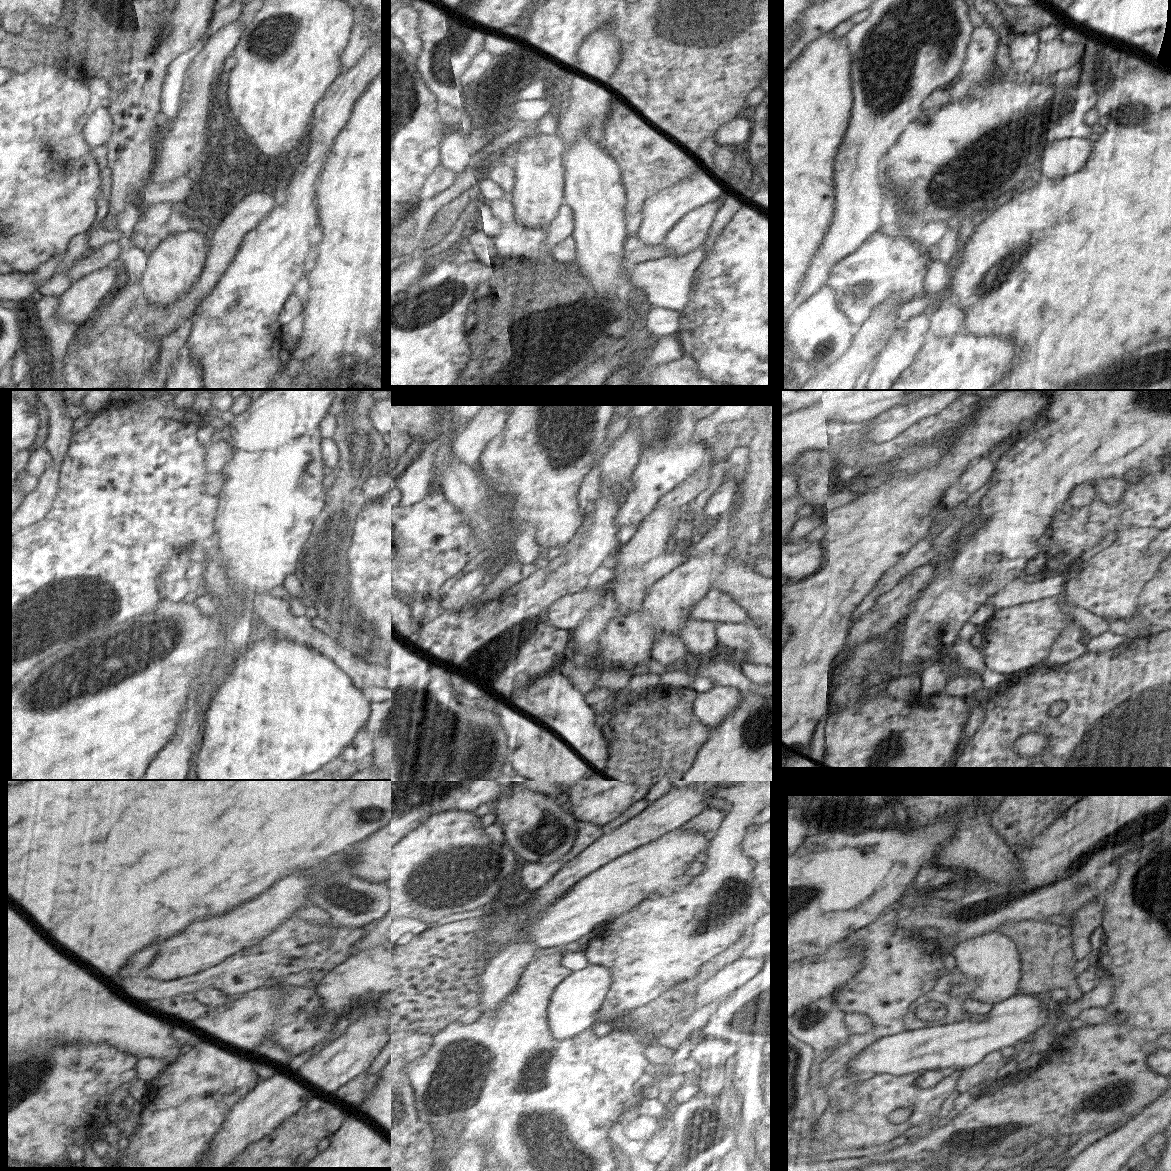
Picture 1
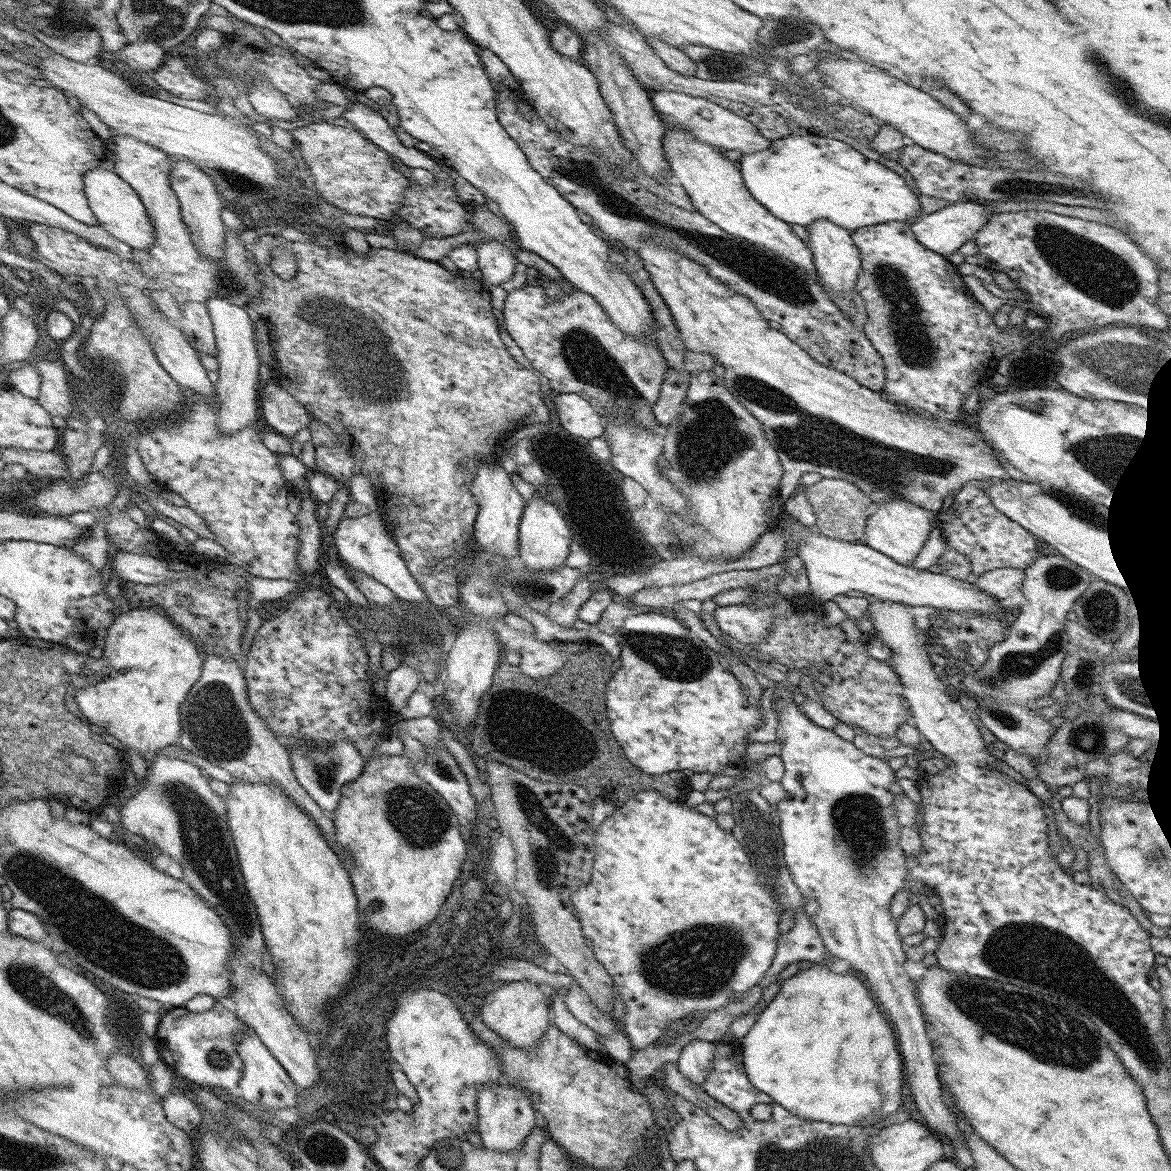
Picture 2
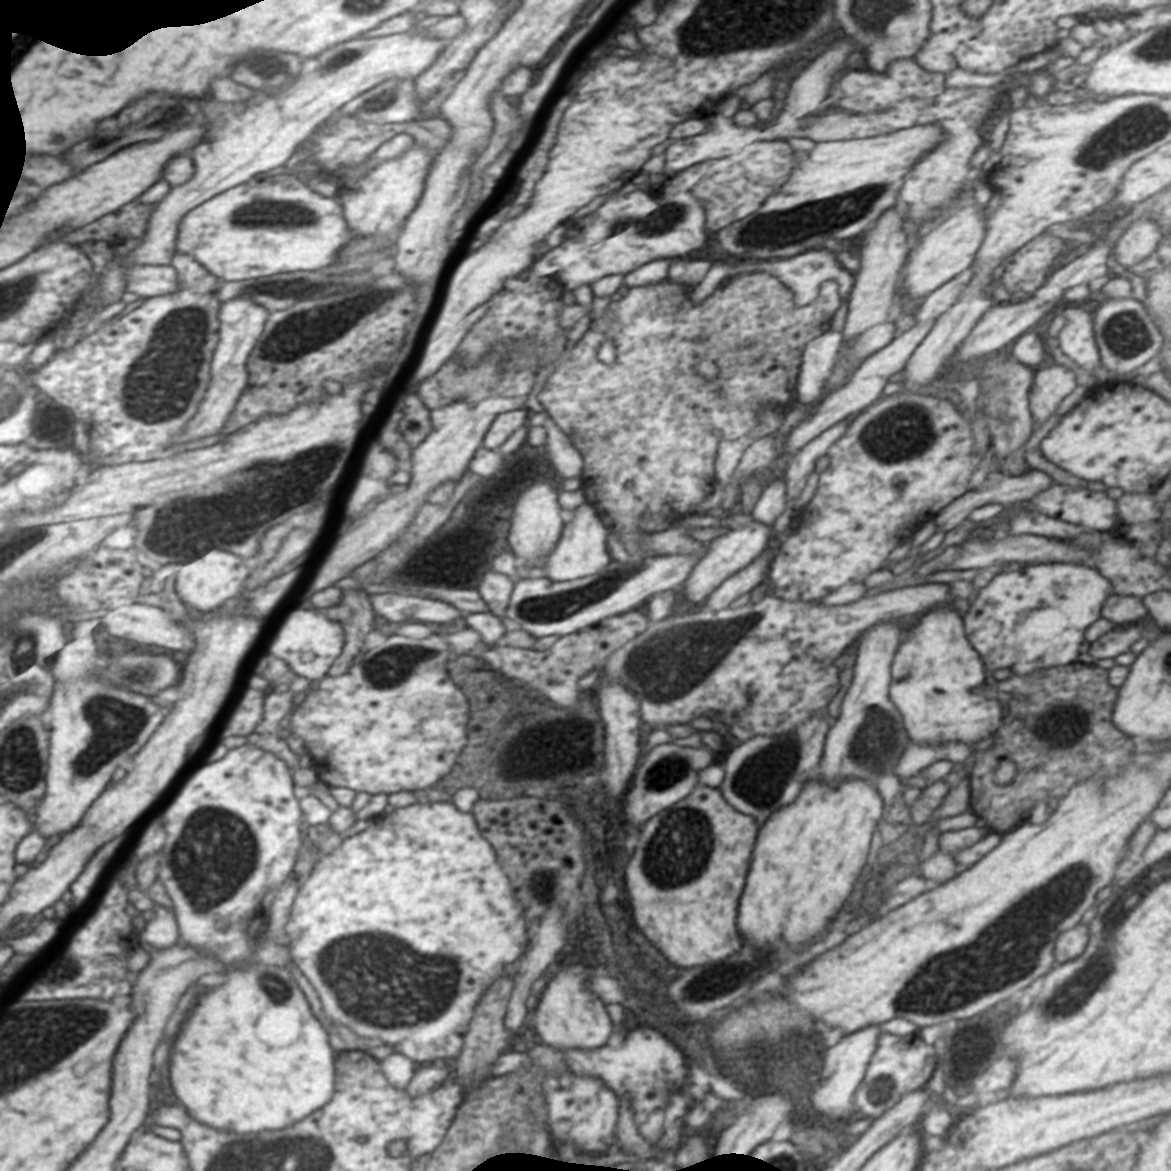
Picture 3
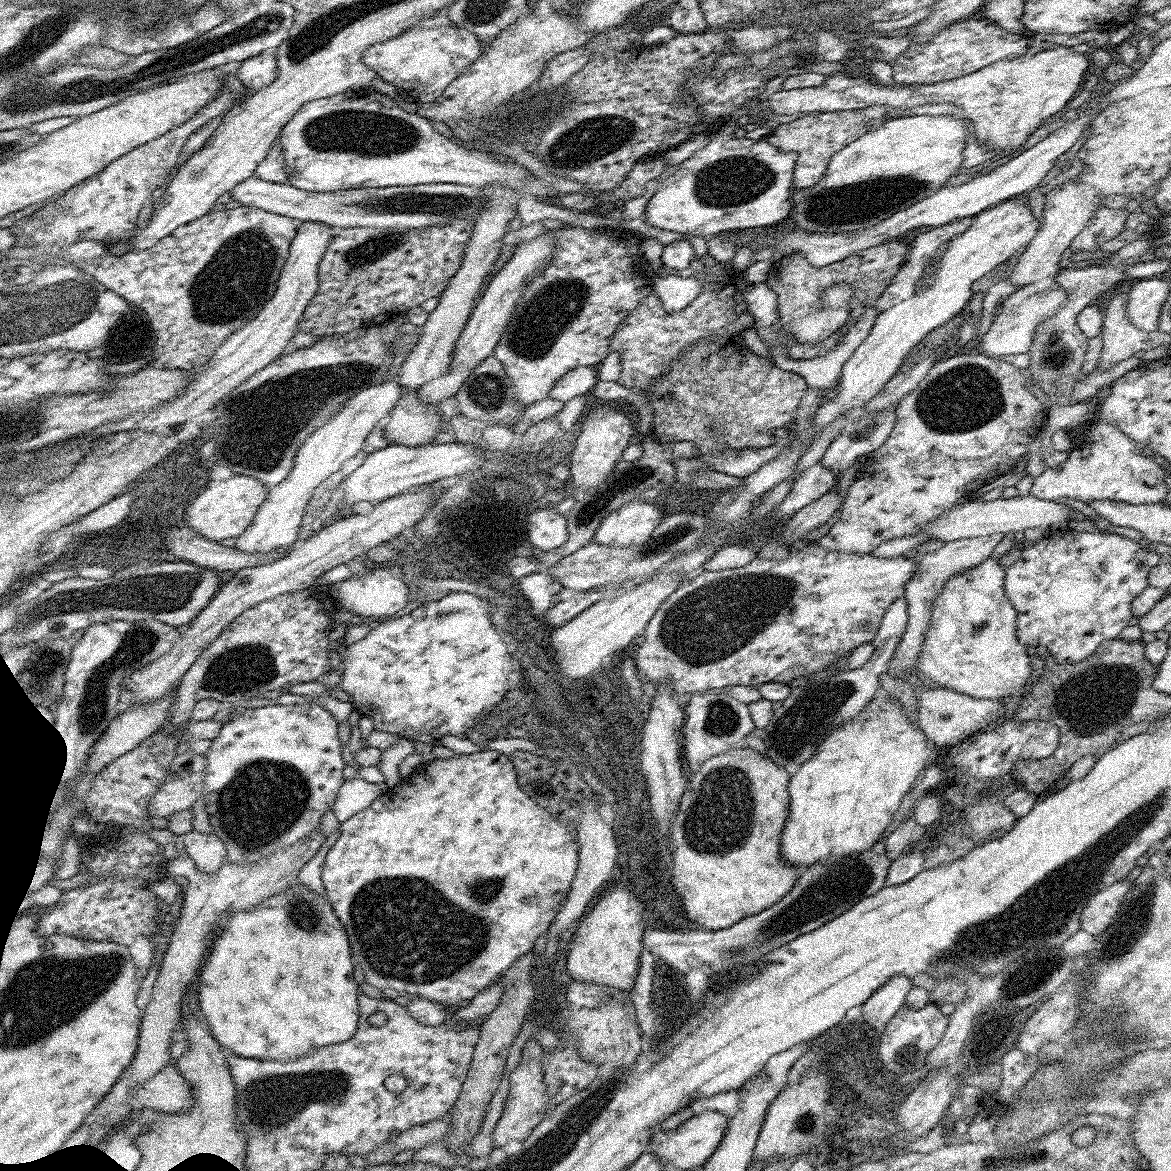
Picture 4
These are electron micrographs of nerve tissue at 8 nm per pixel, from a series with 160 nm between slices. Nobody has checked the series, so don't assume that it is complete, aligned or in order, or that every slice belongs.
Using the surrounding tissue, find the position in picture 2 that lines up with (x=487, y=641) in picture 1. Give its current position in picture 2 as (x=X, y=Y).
(x=189, y=592)

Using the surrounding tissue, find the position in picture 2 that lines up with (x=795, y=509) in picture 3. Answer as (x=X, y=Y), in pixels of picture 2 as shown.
(x=297, y=486)

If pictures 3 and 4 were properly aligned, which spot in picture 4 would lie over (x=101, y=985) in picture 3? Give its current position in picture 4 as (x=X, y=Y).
(x=149, y=926)

